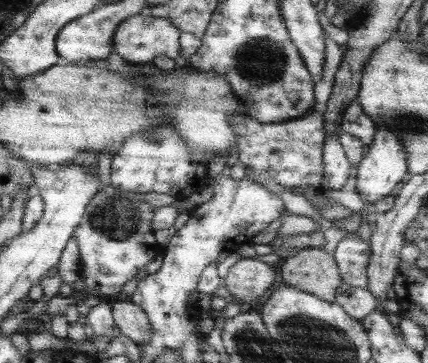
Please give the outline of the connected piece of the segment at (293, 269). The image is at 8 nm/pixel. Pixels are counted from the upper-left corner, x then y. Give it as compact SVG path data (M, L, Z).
M320 248L301 249L283 259L280 278L292 288L330 303L333 303L336 288L341 283L332 255Z

